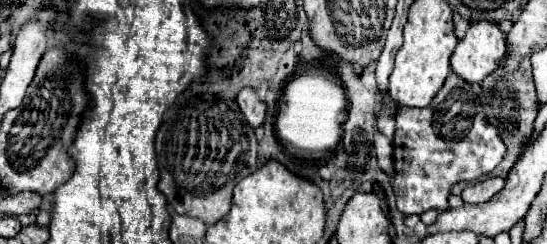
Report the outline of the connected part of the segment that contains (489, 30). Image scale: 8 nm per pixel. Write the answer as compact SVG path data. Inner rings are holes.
M473 22L451 56L451 70L469 84L479 84L499 66L505 46L505 34L497 24Z

